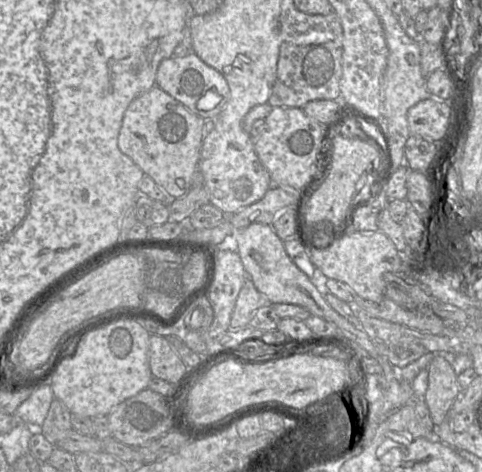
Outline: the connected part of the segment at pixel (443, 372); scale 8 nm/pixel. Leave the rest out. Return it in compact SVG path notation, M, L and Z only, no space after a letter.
M436 355L428 365L428 389L424 400L436 427L447 418L460 386L452 365L442 356Z

